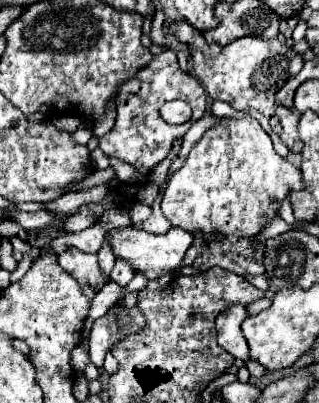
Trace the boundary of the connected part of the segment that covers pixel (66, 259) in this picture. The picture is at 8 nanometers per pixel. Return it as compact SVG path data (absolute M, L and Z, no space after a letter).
M67 248L65 252L57 254L57 262L59 266L69 272L79 284L81 282L89 282L95 290L101 288L103 284L103 276L97 264L97 256L95 254L87 254L81 252L77 248Z

